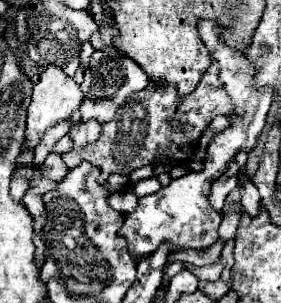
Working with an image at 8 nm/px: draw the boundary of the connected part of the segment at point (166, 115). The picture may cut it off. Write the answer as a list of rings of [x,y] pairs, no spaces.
[[[212,59],[212,65],[202,75],[198,87],[186,97],[180,97],[174,85],[164,83],[160,83],[160,87],[148,85],[146,89],[134,93],[126,99],[122,107],[118,107],[114,119],[102,125],[98,141],[92,143],[92,147],[64,153],[64,163],[68,165],[68,169],[72,169],[78,167],[82,161],[88,161],[100,167],[100,181],[106,183],[106,177],[112,173],[128,175],[130,171],[144,165],[182,165],[184,161],[190,161],[198,145],[198,139],[202,137],[210,121],[218,115],[232,115],[232,101],[228,99],[228,93],[224,91],[224,83],[220,83],[218,73],[220,67],[216,67],[216,61]]]

